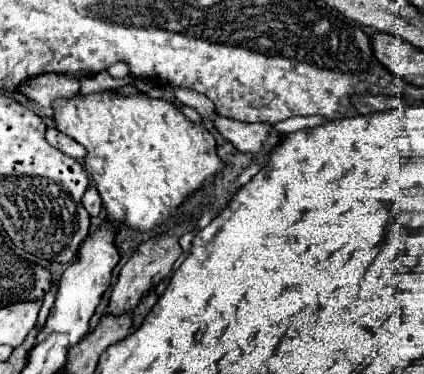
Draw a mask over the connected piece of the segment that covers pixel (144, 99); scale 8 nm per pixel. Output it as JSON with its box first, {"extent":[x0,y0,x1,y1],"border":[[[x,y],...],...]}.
{"extent":[53,91,225,231],"border":[[[99,91],[79,95],[71,101],[55,101],[53,109],[55,127],[87,149],[85,169],[95,181],[111,223],[123,223],[137,231],[151,231],[177,215],[179,207],[195,191],[203,189],[207,181],[213,181],[225,169],[225,163],[217,155],[213,135],[205,127],[189,123],[179,107],[163,99],[151,99],[145,93],[139,93],[139,97],[115,97],[107,91]]]}

